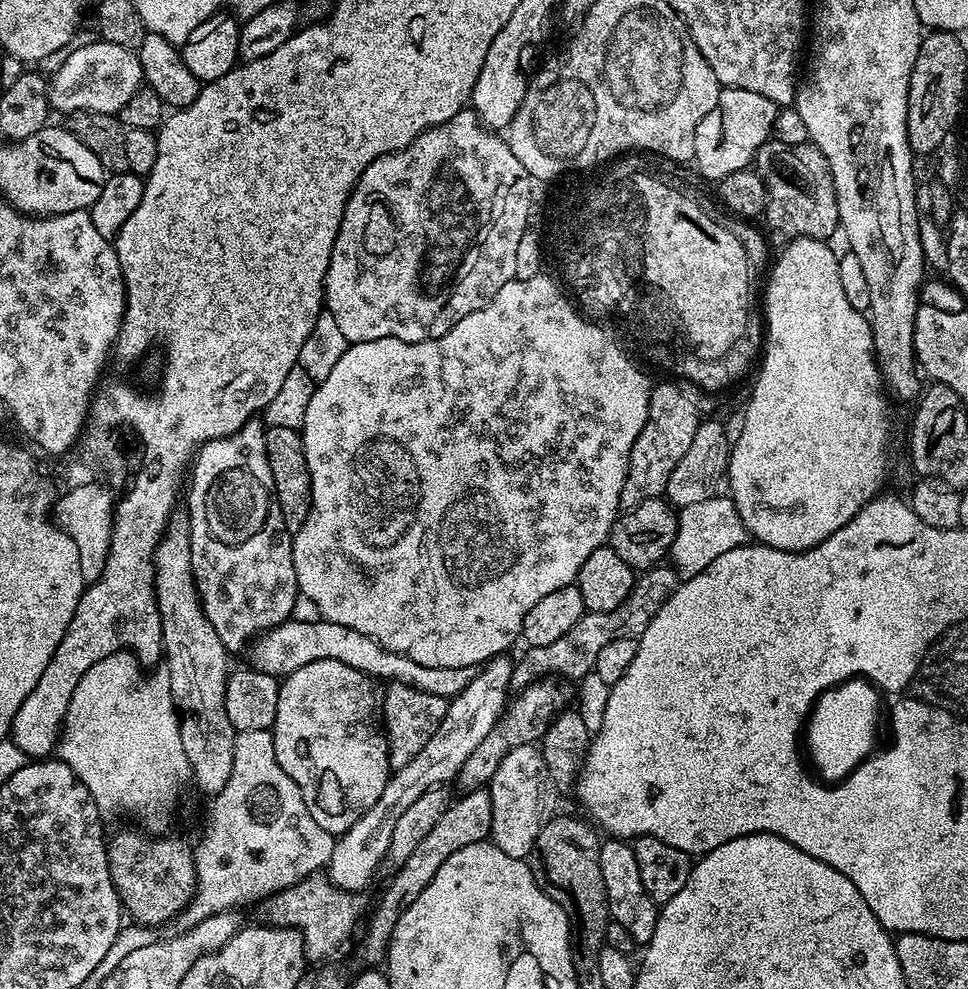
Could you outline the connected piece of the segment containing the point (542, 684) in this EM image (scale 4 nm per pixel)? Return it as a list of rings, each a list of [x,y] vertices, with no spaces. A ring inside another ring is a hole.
[[[540,678],[535,684],[519,689],[511,697],[510,707],[502,713],[494,730],[490,730],[490,734],[482,738],[482,746],[478,746],[478,750],[474,750],[470,758],[466,758],[462,770],[456,775],[455,783],[460,784],[461,793],[467,794],[487,786],[494,778],[494,770],[498,770],[502,758],[506,758],[510,750],[523,744],[536,744],[543,737],[556,713],[565,707],[564,699],[567,698],[568,692],[560,684],[563,683],[556,678]]]

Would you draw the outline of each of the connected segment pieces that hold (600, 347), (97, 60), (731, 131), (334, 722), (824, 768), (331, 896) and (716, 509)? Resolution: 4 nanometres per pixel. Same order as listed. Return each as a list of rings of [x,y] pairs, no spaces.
[[[541,274],[525,280],[511,280],[494,294],[494,298],[486,306],[474,310],[474,314],[466,314],[466,318],[459,320],[446,334],[442,334],[433,340],[423,340],[417,344],[402,342],[398,338],[378,338],[374,342],[362,342],[361,344],[349,344],[346,354],[338,358],[334,370],[330,375],[316,384],[314,394],[310,398],[310,406],[306,406],[306,418],[302,425],[304,437],[304,457],[306,466],[310,470],[310,486],[312,487],[312,503],[308,506],[306,522],[291,537],[290,547],[294,558],[294,574],[299,595],[310,598],[314,606],[318,606],[323,619],[334,622],[338,626],[350,626],[350,630],[358,630],[358,634],[366,634],[374,638],[383,648],[389,648],[391,652],[406,654],[414,658],[422,666],[442,666],[443,668],[476,668],[483,666],[496,656],[503,656],[509,650],[515,640],[521,639],[526,622],[526,614],[546,594],[553,590],[562,590],[562,586],[575,584],[576,575],[582,570],[582,562],[594,554],[594,550],[605,547],[608,535],[612,533],[612,523],[621,511],[620,499],[622,498],[622,486],[628,477],[628,455],[646,424],[648,407],[650,406],[650,394],[653,385],[648,384],[648,376],[599,328],[588,320],[583,320],[572,309],[572,304],[560,293],[560,288],[547,274]]]
[[[99,38],[92,42],[96,48],[89,48],[86,42],[81,43],[78,48],[73,47],[63,57],[65,60],[55,65],[54,70],[60,76],[52,72],[47,81],[48,102],[50,104],[56,100],[57,113],[97,112],[116,116],[144,84],[140,57],[133,49]]]
[[[721,87],[718,102],[702,122],[698,122],[698,130],[694,134],[694,154],[692,160],[696,168],[712,182],[719,182],[726,174],[734,174],[734,170],[749,167],[756,159],[756,152],[770,139],[776,127],[778,106],[770,98],[762,98],[762,94],[754,94],[754,90]]]
[[[319,660],[283,677],[278,694],[278,714],[270,729],[278,766],[294,778],[310,818],[333,834],[349,828],[386,790],[390,775],[388,737],[382,727],[382,700],[372,677],[346,666],[346,662]]]
[[[848,672],[848,676],[824,684],[808,700],[808,708],[796,724],[796,760],[800,760],[804,776],[824,792],[856,788],[856,776],[864,776],[864,772],[872,776],[872,760],[892,764],[892,760],[880,760],[880,756],[892,756],[892,748],[896,748],[896,692],[869,682],[868,672]]]
[[[313,874],[298,883],[284,888],[281,892],[274,892],[259,905],[260,916],[265,925],[273,928],[297,928],[304,939],[304,954],[309,961],[320,962],[323,956],[328,956],[352,931],[356,928],[356,923],[365,915],[364,899],[365,897],[359,892],[345,892],[343,888],[333,884],[324,874]]]
[[[717,494],[706,498],[706,502],[694,502],[694,506],[679,509],[676,517],[676,533],[670,553],[671,567],[681,577],[687,578],[706,570],[714,558],[749,543],[750,534],[734,506],[731,495]]]

